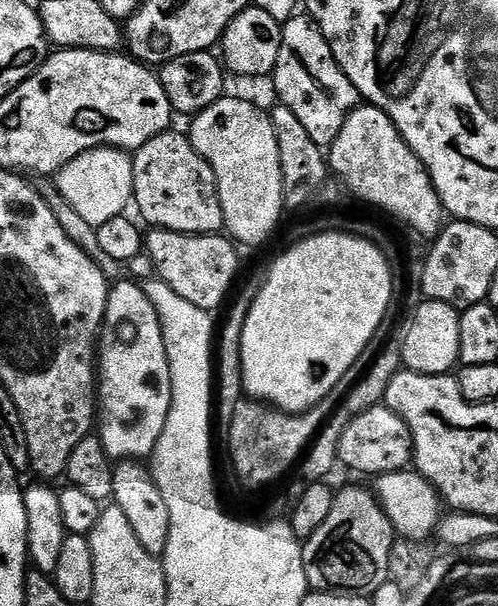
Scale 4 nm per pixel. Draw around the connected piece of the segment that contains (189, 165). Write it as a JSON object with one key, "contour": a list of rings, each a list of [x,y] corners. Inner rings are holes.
{"contour":[[[175,130],[161,132],[143,148],[133,153],[133,203],[147,220],[147,225],[167,228],[170,232],[186,232],[190,236],[218,234],[224,228],[224,214],[212,166],[190,145],[189,135]]]}

